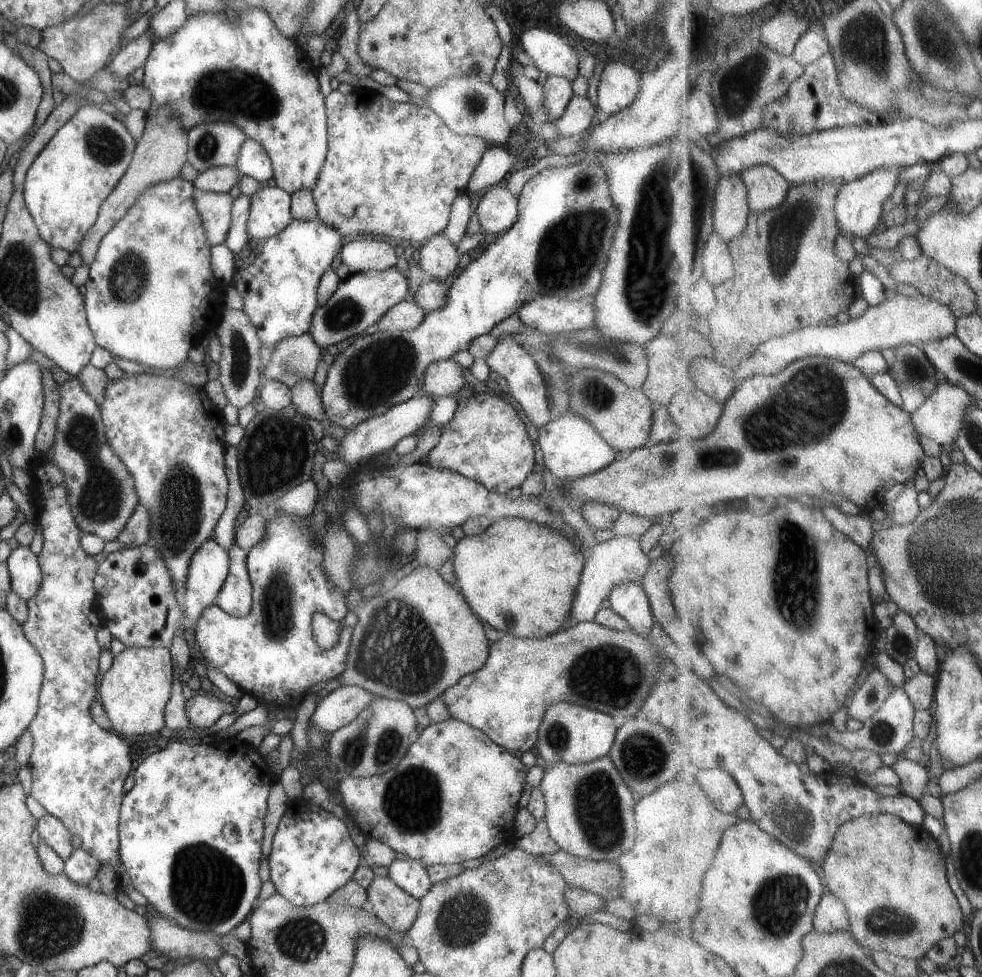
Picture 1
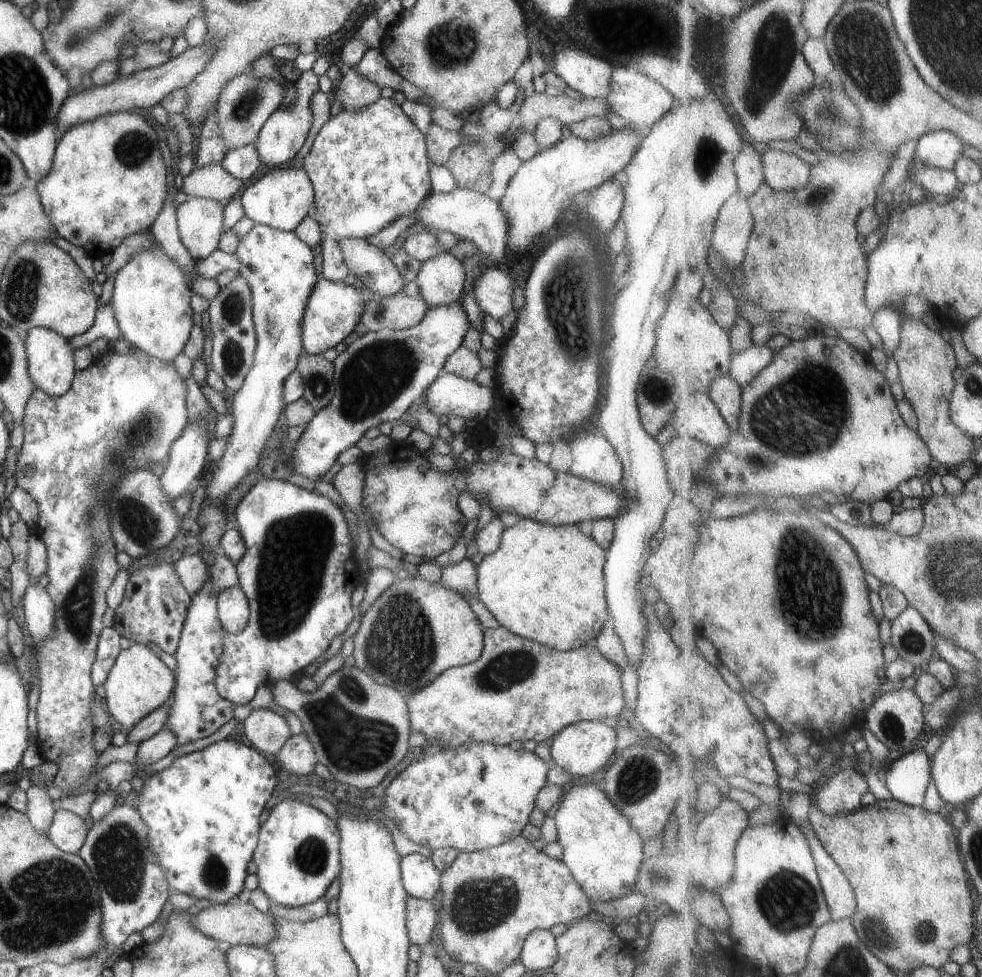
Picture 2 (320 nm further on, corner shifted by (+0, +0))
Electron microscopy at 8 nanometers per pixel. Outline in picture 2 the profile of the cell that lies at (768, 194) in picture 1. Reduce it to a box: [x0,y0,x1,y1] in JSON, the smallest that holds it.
[761,148,811,193]

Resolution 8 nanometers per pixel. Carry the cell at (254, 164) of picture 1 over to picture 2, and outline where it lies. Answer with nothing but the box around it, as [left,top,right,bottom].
[254,71,319,166]

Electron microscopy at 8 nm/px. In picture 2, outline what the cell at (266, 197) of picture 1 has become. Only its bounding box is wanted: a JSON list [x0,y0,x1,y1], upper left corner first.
[239,165,314,231]

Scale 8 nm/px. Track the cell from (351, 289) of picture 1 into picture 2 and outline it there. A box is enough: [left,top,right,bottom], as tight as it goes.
[300,278,373,355]

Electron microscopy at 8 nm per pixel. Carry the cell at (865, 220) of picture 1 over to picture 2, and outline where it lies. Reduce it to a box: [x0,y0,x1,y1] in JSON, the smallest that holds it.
[915,130,965,171]

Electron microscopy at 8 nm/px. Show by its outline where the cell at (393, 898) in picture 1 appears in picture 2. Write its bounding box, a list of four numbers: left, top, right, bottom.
[405,896,438,947]

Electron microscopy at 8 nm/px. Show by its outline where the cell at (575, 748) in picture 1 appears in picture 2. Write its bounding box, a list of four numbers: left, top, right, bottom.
[547,721,616,779]

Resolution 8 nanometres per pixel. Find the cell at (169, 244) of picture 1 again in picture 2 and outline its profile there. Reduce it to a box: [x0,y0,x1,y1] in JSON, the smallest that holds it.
[109,244,193,362]

